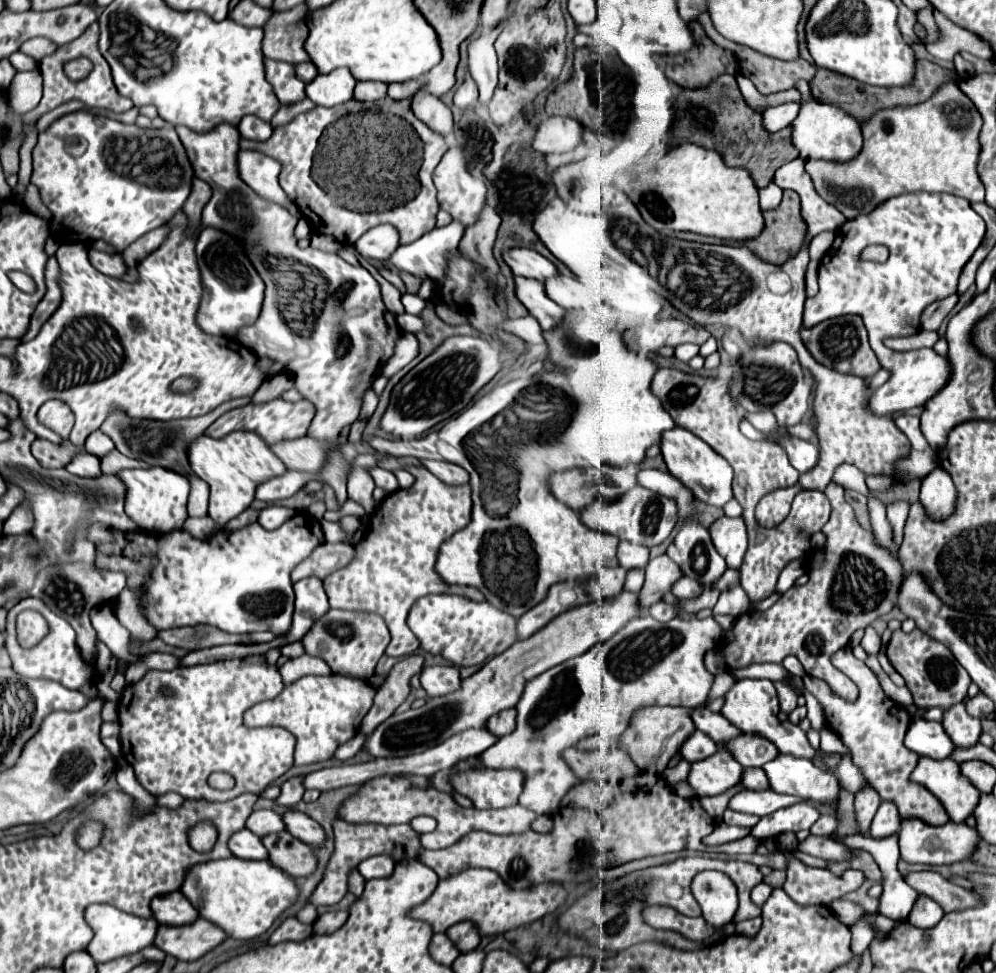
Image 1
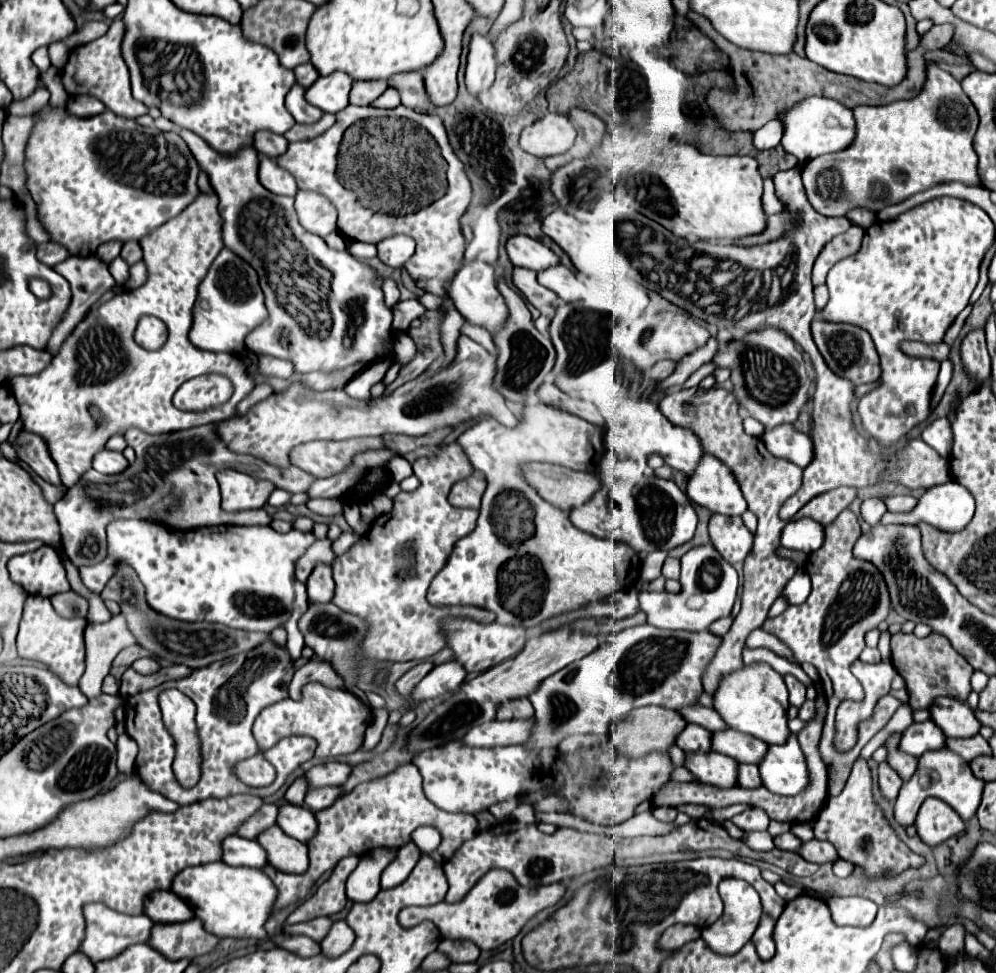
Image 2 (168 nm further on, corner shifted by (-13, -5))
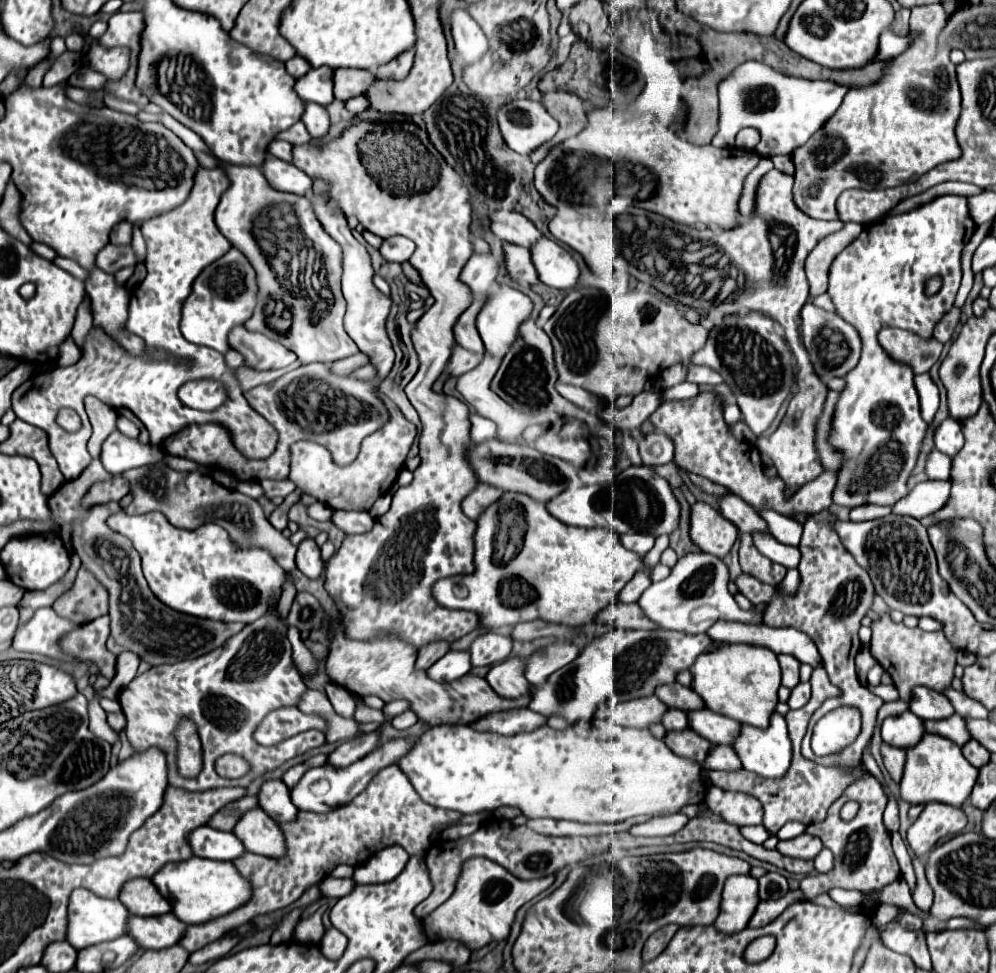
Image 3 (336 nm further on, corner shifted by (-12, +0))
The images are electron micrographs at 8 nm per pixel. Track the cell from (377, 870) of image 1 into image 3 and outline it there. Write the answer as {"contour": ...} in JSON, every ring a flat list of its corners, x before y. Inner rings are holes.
{"contour":[[398,845,386,847,380,853,372,855,366,863,358,865,354,871,354,879,360,885,362,883,388,883,402,873,408,859,410,855,402,847]]}

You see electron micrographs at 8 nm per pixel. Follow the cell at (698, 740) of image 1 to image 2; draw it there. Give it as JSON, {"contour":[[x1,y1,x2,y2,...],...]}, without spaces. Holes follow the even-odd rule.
{"contour":[[687,724,683,732,677,736,675,744,683,752,697,752,697,750,711,750,711,732,705,728,699,728,699,724]]}

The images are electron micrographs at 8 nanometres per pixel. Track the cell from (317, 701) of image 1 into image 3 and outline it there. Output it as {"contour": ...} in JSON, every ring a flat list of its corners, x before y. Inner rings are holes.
{"contour":[[280,707,270,711,262,723,254,731,254,739,260,745,274,745,284,741,286,737,292,737,296,733,308,731,308,729,318,729,326,733,328,721,320,715,308,715,302,713,296,707]]}

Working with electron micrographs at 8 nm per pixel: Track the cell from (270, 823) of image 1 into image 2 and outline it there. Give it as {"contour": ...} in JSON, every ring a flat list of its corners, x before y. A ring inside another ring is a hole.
{"contour":[[263,804,263,808,259,812,255,812,255,816,251,816,251,820,247,820,247,824,243,824,243,828,239,828,237,836,241,838,257,838,259,832,271,828,277,820,277,806,275,804]]}

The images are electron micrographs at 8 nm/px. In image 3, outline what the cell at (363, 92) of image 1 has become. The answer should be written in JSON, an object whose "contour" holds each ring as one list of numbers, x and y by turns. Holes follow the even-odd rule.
{"contour":[[336,69,334,71,334,95,340,101,364,95,376,77,364,69]]}

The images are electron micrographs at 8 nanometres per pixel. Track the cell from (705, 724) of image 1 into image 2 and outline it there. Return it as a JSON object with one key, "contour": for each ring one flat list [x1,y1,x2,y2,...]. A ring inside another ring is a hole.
{"contour":[[687,706,687,708,679,708,681,716,687,720,687,722,693,722,693,724,699,724,703,728,707,728,709,732,715,732,715,730,723,730,725,724,721,720,719,714,715,714,713,708,705,708,705,706]]}

